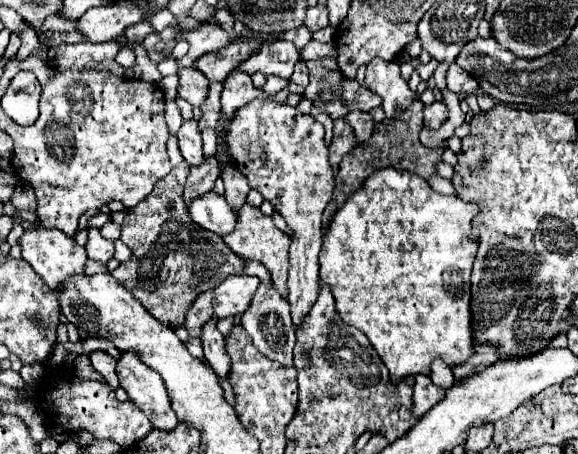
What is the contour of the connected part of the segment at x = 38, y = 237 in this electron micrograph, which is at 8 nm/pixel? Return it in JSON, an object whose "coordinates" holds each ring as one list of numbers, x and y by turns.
{"coordinates":[[35,226,33,230,25,230,19,244,23,248,23,258,41,276,41,280,55,292,61,290,61,282,65,282,69,276,83,274,83,270,85,270,85,260,87,260,85,248,79,246,73,238,65,236,61,230,55,230,55,228,47,230,47,228]]}

